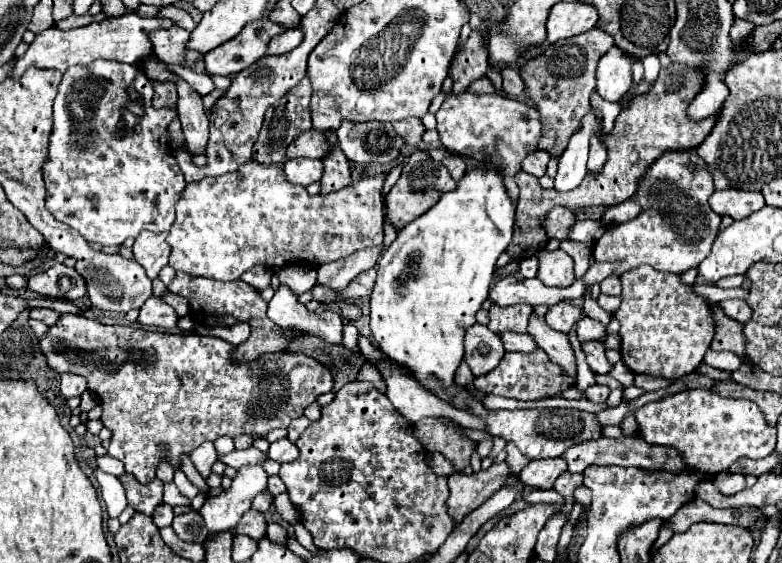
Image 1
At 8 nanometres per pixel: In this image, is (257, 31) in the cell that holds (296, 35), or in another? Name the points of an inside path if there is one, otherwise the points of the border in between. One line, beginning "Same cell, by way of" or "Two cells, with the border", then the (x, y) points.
Two cells, with the border (266, 54), (266, 48), (269, 44), (269, 41), (275, 35), (278, 35), (279, 33), (284, 33), (286, 29)

